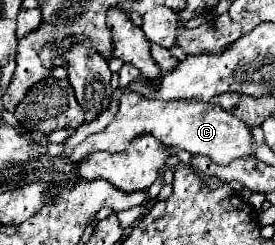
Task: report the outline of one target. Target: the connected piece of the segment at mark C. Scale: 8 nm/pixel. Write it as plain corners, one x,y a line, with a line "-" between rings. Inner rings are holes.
126,92
120,98
120,110
114,116
114,120
106,126
104,132
96,136
88,136
82,144
78,144
72,152
72,162
82,160
84,156
106,150
106,152
120,152
128,146
128,140
138,134
152,134
156,136
164,146
174,146
180,150
186,150
190,154
206,156
212,160
216,166
228,166
238,158
248,158
254,156
254,146
256,140
250,132
250,128
238,120
236,116
224,112
222,108
210,104
210,102
200,102
200,100
160,100
160,102
150,102
148,98
136,94
136,92

